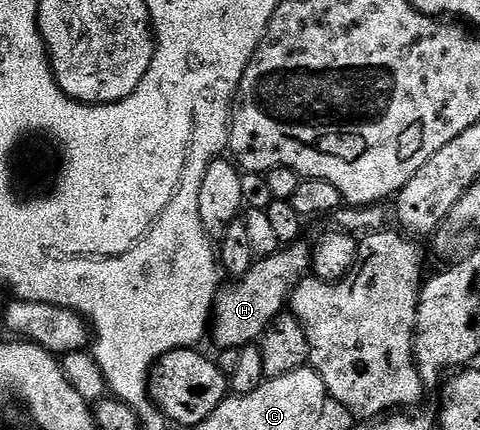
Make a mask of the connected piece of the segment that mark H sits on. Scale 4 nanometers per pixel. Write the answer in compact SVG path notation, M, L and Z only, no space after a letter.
M302 240L296 244L286 245L272 254L254 262L246 274L220 291L213 304L211 319L211 338L221 350L237 349L254 345L265 330L275 320L275 316L286 309L293 289L311 270L311 246Z

